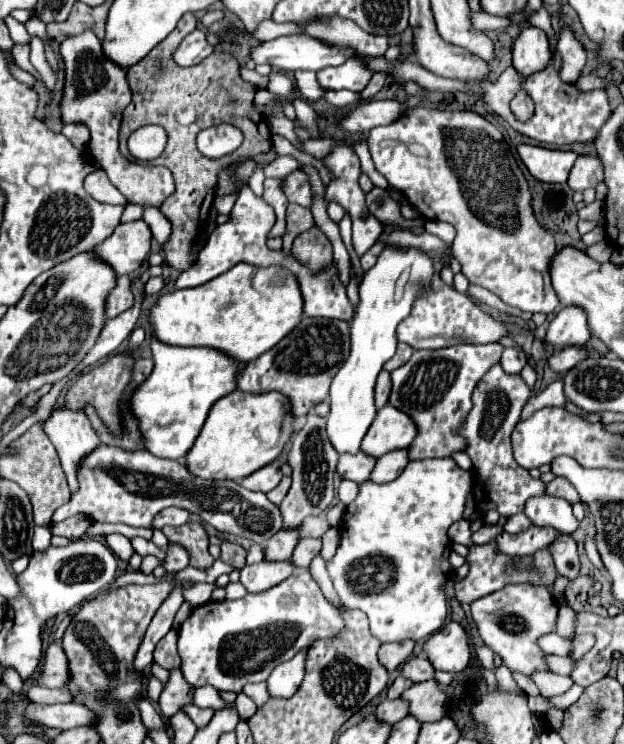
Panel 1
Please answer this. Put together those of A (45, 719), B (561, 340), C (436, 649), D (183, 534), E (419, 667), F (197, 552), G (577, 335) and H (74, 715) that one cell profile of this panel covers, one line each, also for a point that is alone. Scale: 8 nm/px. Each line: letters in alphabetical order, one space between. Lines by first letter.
A H
B G
C
D F
E

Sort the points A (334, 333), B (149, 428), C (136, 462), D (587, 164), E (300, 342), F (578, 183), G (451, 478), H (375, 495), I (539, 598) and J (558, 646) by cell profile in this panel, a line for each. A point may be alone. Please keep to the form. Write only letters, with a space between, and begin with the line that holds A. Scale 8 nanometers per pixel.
A E
B
C
D F
G H
I
J

